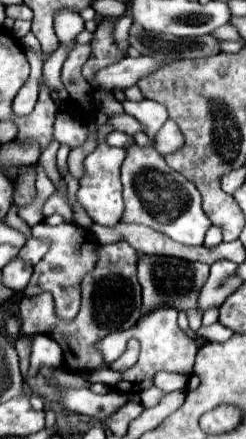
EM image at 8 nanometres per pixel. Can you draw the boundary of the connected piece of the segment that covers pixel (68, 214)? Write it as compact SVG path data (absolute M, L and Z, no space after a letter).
M54 191L54 195L44 203L44 215L46 217L50 217L50 215L54 215L54 213L58 213L58 215L62 215L64 217L64 221L68 221L68 223L76 223L74 221L74 215L72 215L72 209L70 209L70 205L66 203L66 199L58 193L58 191Z

